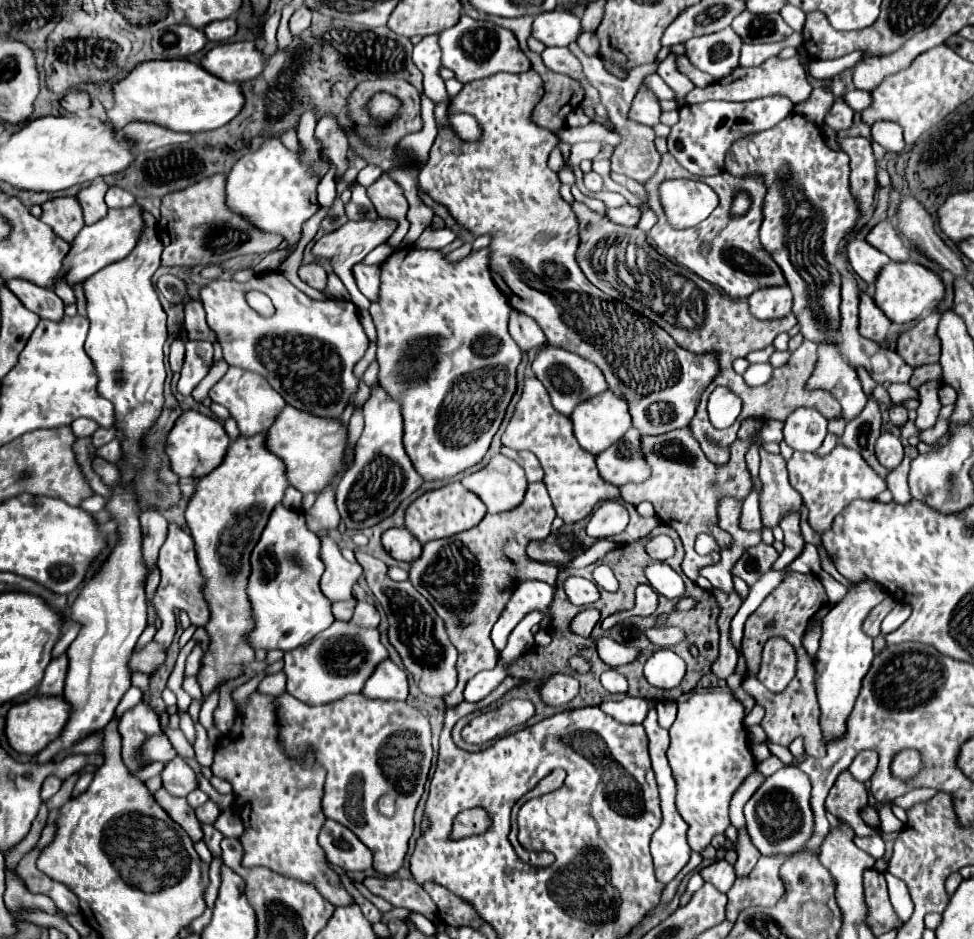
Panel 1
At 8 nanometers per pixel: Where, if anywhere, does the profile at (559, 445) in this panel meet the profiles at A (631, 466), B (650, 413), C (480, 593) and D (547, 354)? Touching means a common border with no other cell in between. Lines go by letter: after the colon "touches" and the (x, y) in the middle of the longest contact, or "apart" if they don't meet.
A: touches (602, 476)
B: apart
C: touches (549, 497)
D: touches (550, 398)

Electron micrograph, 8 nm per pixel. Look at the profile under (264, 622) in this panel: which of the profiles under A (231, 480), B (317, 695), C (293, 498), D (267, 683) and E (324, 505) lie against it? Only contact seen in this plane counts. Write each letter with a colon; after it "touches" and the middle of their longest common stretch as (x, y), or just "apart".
A: touches (250, 574)
B: touches (312, 638)
C: touches (290, 508)
D: apart
E: touches (307, 524)

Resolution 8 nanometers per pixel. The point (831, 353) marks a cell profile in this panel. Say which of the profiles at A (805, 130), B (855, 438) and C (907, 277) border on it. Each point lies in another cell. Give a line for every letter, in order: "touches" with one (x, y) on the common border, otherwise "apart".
A: touches (829, 344)
B: touches (860, 412)
C: apart

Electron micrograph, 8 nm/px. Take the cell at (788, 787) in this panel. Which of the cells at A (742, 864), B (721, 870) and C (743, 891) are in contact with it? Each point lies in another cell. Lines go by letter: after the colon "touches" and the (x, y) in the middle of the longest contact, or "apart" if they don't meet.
A: touches (751, 840)
B: apart
C: touches (775, 854)

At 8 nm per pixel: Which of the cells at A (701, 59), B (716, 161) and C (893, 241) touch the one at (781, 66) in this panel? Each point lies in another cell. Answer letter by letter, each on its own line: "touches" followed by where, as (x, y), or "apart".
A: touches (726, 74)
B: touches (743, 100)
C: apart

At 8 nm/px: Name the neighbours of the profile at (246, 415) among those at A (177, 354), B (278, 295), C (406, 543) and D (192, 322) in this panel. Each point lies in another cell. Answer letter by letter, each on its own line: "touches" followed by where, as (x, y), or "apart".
A: apart
B: touches (263, 378)
C: apart
D: apart

